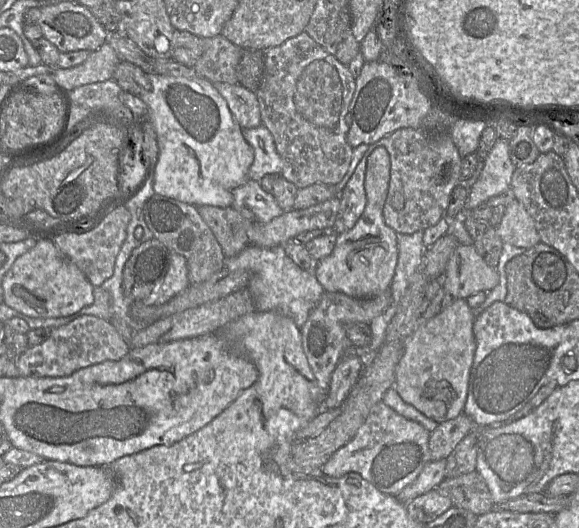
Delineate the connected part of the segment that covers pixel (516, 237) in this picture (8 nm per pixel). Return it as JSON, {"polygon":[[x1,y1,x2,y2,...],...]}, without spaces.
{"polygon":[[517,199,505,206,504,216,496,231,504,243,523,249,530,249,541,242,533,218]]}

